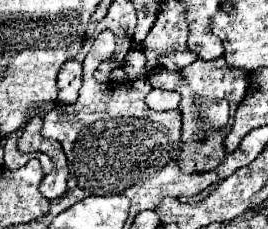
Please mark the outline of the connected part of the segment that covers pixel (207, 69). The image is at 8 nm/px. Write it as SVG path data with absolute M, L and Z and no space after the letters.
M216 58L216 60L196 60L194 64L186 66L184 70L178 72L170 72L170 70L158 70L156 74L152 74L150 78L152 88L164 88L164 90L176 90L182 100L180 100L180 112L182 112L182 122L198 122L196 116L196 106L194 106L194 98L196 96L206 96L206 98L226 98L230 102L230 120L232 114L236 112L238 104L242 102L246 88L248 88L248 72L244 68L228 68L224 58Z

